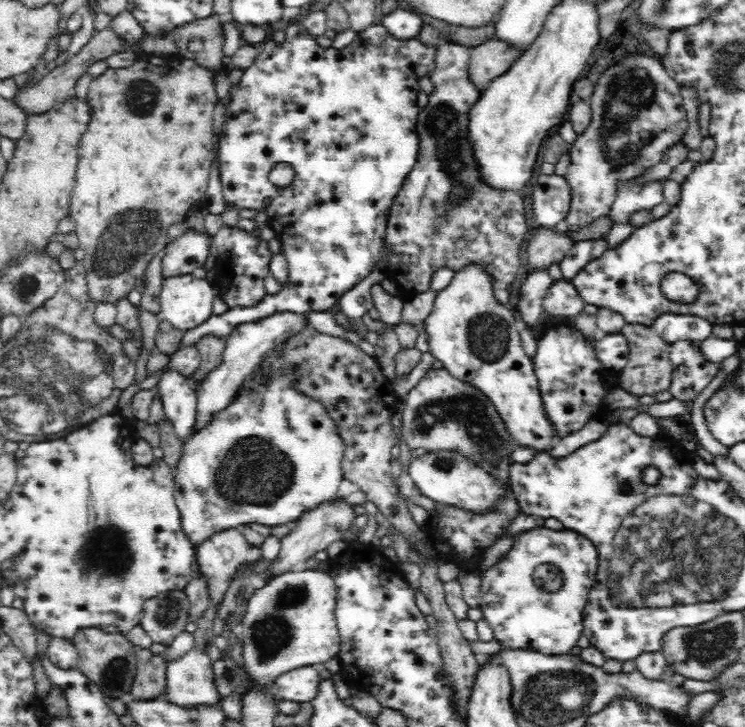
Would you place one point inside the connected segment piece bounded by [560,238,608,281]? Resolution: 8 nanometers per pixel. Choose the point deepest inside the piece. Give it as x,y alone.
577,256

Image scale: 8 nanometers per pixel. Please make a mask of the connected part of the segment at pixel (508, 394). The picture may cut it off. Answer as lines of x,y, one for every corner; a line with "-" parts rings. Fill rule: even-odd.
480,261
460,267
450,286
436,293
430,316
424,320
429,351
455,378
469,380
484,391
517,445
546,453
561,438
542,402
534,361
521,345
512,312
494,296
494,275

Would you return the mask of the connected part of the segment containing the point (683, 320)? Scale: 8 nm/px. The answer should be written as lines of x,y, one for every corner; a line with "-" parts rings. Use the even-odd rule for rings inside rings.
668,311
656,315
651,320
651,327
668,344
680,339
703,341
712,335
712,323
702,315
676,314

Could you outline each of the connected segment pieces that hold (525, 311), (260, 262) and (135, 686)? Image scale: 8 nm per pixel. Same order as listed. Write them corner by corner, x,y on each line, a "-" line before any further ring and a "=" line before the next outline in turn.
536,270
528,276
521,285
520,299
516,309
522,315
522,321
534,332
542,318
543,300
548,288
554,282
547,270
=
226,225
215,236
211,236
211,241
217,249
213,270
220,276
220,280
212,282
211,285
228,304
228,308
238,305
252,306
268,296
264,287
264,280
271,275
269,262
272,252
268,242
260,238
257,232
248,233
238,226
=
138,648
129,696
138,700
158,698
165,687
167,662
166,656
154,654
149,649

